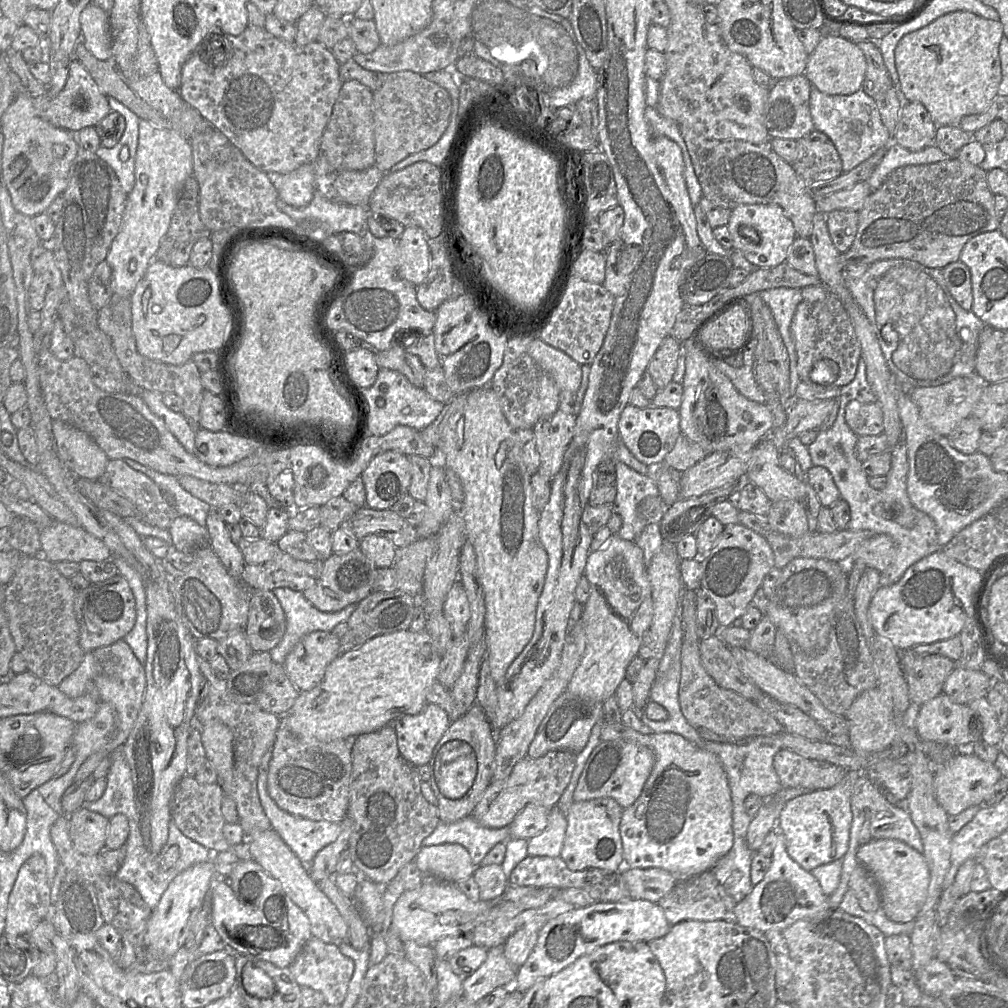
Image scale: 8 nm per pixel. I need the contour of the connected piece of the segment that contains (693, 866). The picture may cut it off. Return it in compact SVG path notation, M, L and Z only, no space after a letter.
M605 722L601 741L624 740L650 748L655 756L653 769L637 800L623 810L620 835L624 867L661 868L679 875L697 875L710 870L733 846L733 804L728 777L718 758L675 733L642 734L623 723Z

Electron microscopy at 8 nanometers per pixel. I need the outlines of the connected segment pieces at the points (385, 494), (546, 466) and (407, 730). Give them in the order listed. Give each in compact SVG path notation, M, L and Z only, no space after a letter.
M386 451L375 456L361 474L366 492L366 505L372 509L390 510L402 496L408 493L411 483L411 468L408 457L395 451Z
M558 409L532 428L540 455L538 472L542 476L553 479L560 471L565 452L574 436L575 424L575 414Z
M428 703L419 714L396 718L392 725L403 758L417 767L430 763L434 748L451 723L448 713L433 703Z

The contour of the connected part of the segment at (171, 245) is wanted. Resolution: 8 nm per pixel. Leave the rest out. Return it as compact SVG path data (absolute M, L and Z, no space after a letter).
M192 174L183 185L169 229L155 258L170 266L185 266L189 264L194 244L202 237L210 237L211 233L200 218L199 185Z

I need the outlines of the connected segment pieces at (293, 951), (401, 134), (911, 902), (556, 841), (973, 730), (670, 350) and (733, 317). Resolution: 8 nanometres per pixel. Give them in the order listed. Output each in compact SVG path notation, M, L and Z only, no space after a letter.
M239 860L228 877L216 876L211 896L211 924L224 943L240 954L285 968L312 938L310 922L305 913L287 896L281 883L253 860Z
M412 71L385 74L382 86L373 91L375 164L383 174L408 156L434 146L446 131L451 117L449 93Z
M872 839L857 849L857 860L875 878L881 896L881 910L892 921L915 920L921 910L929 886L929 868L922 853L896 839Z
M555 805L550 809L548 824L537 836L528 840L528 855L530 856L560 856L567 828L564 809Z
M942 693L920 706L915 731L924 741L965 747L982 740L983 725L967 704L955 703Z
M666 337L649 362L646 372L650 374L658 389L665 388L671 381L682 353L682 345L673 337Z
M729 303L710 321L695 332L695 340L712 350L738 349L742 347L749 324L744 309L736 303Z

